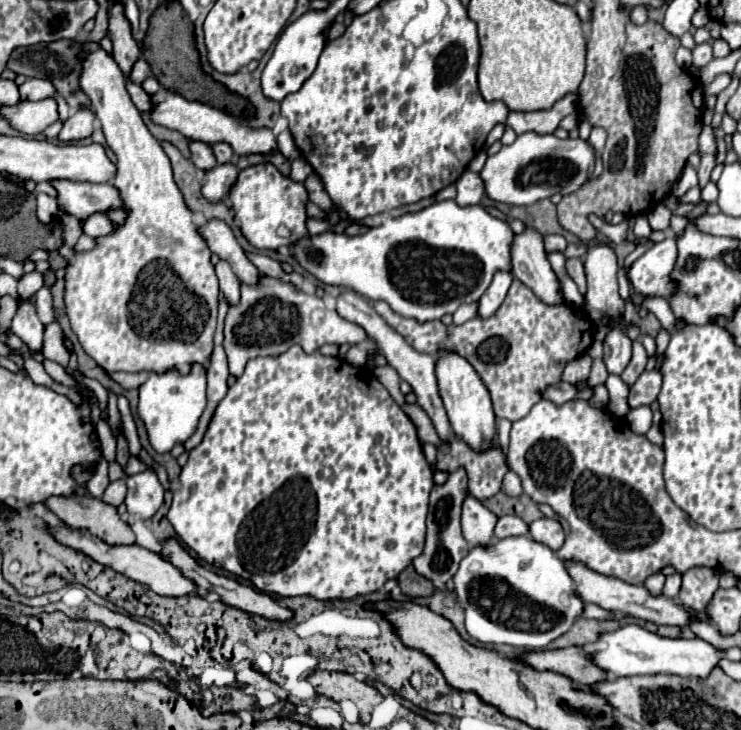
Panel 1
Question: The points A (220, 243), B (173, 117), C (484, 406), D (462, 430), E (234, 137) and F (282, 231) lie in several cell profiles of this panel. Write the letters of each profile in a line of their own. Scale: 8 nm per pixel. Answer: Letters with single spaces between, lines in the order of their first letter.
A
B E
C D
F

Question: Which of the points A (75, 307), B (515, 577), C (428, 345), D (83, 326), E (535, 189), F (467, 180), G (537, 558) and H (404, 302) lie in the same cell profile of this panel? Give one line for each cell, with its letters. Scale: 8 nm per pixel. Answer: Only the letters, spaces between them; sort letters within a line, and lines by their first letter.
A D
B G
C
E
F
H

